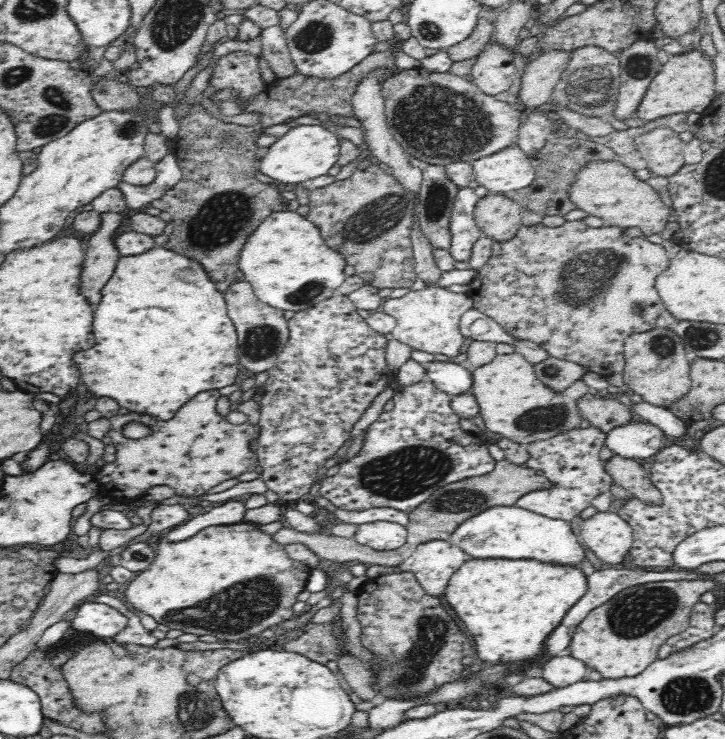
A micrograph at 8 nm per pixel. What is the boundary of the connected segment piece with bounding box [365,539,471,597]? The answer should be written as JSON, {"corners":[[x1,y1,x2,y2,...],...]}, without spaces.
{"corners":[[432,539,430,542,424,542,424,544,418,545,416,550,414,550,410,556,406,557,398,566,367,565,365,575,373,579,374,577,384,576,384,574,394,574,394,572,411,572,428,595,437,597,439,594,444,594,452,574,454,574,464,562,470,560,470,558,469,554,466,554,459,546,456,546,450,540]]}

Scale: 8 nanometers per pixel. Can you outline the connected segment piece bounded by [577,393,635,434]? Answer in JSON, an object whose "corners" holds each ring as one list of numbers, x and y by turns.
{"corners":[[589,393,578,398,577,407,581,417,590,421,590,426,602,429,606,434,616,426,629,423,635,417,634,412,625,403,615,399,596,398,594,394]]}

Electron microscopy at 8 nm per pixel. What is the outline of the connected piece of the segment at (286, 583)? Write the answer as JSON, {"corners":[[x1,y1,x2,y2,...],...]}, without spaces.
{"corners":[[242,521,236,524,209,526,200,530,198,534,181,540,180,542,154,542,156,549,155,559,146,570,137,573,136,577,129,580,129,584,125,590,126,601,136,610,140,610,148,616,152,616,158,624,165,624,170,630,182,630,188,634,196,634,196,636,204,636,204,634,212,634,216,636,219,641,224,642,244,642,251,641,253,637,257,636,266,628,274,628,280,622,296,617,296,612,292,610,292,606,297,602,298,595,305,590,306,580,311,572,309,565,304,565,298,561,292,560,284,550,283,546,278,544,272,535,270,529,254,525,250,522]]}

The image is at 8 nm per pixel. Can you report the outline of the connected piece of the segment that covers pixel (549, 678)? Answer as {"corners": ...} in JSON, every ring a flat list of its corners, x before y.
{"corners":[[573,656,551,658,542,667,542,678,555,688,564,688,575,682,585,680,588,668,581,660]]}

